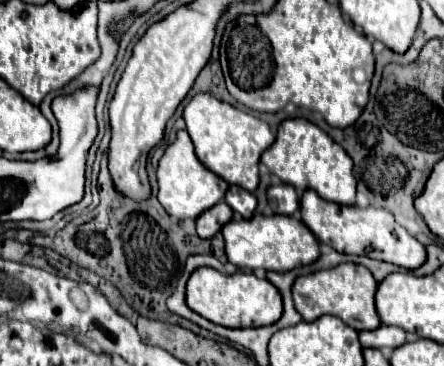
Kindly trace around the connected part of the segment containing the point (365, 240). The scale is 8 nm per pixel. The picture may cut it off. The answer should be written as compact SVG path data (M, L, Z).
M308 189L300 199L300 217L320 243L334 247L340 253L366 255L370 259L388 261L406 269L416 269L426 261L424 245L418 243L402 225L396 225L392 213L386 209L360 209L358 205L338 205L322 199L318 193Z

